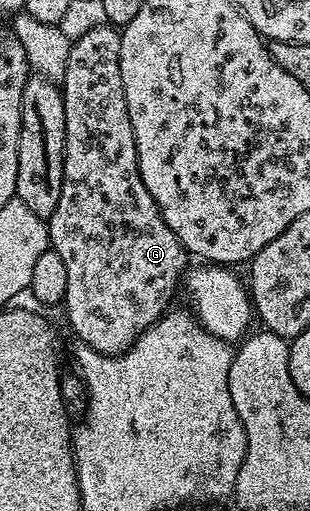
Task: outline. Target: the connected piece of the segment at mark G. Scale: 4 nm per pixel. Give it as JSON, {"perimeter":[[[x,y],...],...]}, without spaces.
{"perimeter":[[[115,25],[94,27],[93,30],[82,35],[82,39],[72,42],[70,59],[66,63],[66,71],[62,78],[62,92],[64,106],[66,107],[66,139],[64,140],[64,182],[62,195],[58,195],[58,207],[54,215],[47,218],[48,239],[50,248],[58,255],[62,255],[62,263],[66,263],[66,295],[62,302],[62,309],[68,312],[68,321],[72,324],[74,332],[80,336],[83,344],[89,345],[94,351],[115,357],[117,353],[131,347],[140,337],[143,329],[150,328],[154,322],[159,321],[165,313],[169,312],[172,296],[176,289],[181,288],[182,278],[190,265],[190,254],[182,247],[182,243],[162,219],[158,203],[146,191],[146,183],[142,183],[142,175],[138,171],[138,151],[134,143],[134,127],[130,127],[130,111],[126,107],[126,91],[122,87],[122,67],[120,66],[121,30]]]}

